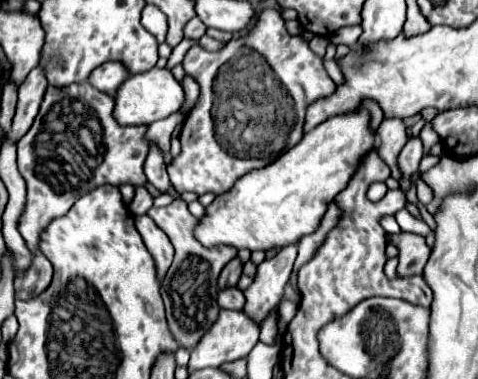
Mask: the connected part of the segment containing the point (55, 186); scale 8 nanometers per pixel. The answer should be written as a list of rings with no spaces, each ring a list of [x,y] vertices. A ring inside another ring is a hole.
[[[76,83],[68,85],[64,89],[56,89],[48,85],[44,93],[44,101],[40,105],[40,111],[30,127],[30,131],[18,141],[18,171],[26,181],[28,187],[28,199],[24,213],[20,217],[18,231],[24,237],[30,251],[36,251],[38,247],[38,235],[42,229],[54,219],[64,215],[70,205],[80,199],[84,193],[90,193],[92,189],[100,185],[144,185],[146,177],[142,171],[144,159],[148,155],[150,143],[146,141],[148,127],[122,127],[112,117],[114,111],[114,97],[108,93],[100,93],[88,83]]]

